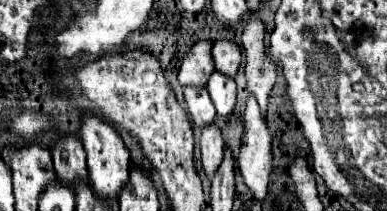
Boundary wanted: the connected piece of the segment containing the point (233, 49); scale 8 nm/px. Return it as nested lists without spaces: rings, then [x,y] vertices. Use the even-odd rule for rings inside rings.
[[[221,38],[215,42],[213,46],[213,60],[215,60],[215,68],[227,76],[235,76],[239,66],[241,66],[241,46],[235,40],[229,38]]]

